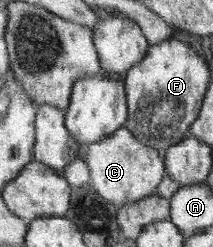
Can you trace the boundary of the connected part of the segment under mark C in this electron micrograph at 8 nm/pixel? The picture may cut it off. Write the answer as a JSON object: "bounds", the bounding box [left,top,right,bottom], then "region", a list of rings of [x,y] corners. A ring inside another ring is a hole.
{"bounds":[84,126,167,206],"region":[[[124,126],[104,141],[98,141],[85,150],[84,160],[92,172],[90,186],[96,188],[102,198],[124,206],[141,201],[157,192],[167,174],[165,158],[158,147],[146,146],[132,131]]]}

